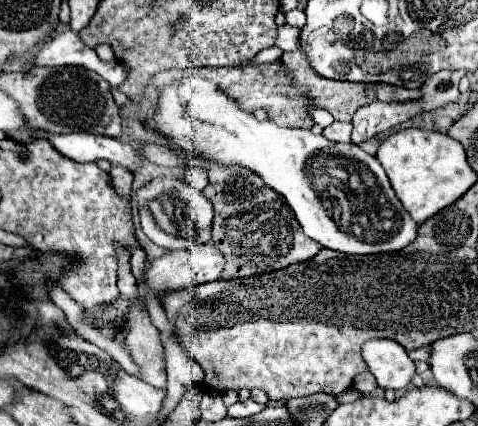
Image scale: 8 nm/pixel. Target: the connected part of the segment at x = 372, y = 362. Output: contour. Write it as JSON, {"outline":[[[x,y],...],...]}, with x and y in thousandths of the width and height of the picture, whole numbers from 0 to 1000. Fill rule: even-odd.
{"outline":[[[770,798],[757,808],[757,845],[782,878],[795,911],[845,915],[870,864],[854,840],[854,826],[824,798]]]}

